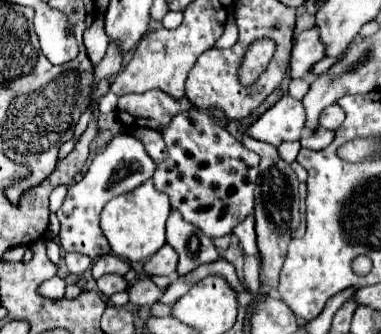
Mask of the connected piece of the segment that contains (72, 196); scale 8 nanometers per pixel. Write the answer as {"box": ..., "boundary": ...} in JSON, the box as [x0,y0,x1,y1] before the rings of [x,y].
{"box":[56,133,156,257],"boundary":[[[118,133],[108,147],[98,153],[84,175],[80,183],[74,183],[68,187],[66,199],[62,207],[56,211],[60,222],[60,231],[58,234],[61,247],[66,251],[78,251],[88,257],[102,257],[110,253],[110,245],[100,229],[100,211],[102,207],[112,199],[122,193],[128,193],[142,185],[146,179],[152,177],[156,171],[156,163],[150,159],[150,155],[144,149],[144,143],[132,135]]]}

